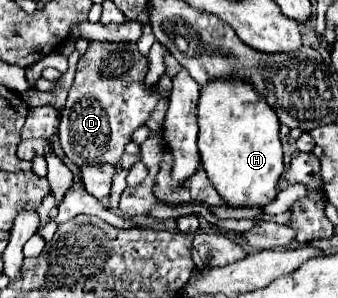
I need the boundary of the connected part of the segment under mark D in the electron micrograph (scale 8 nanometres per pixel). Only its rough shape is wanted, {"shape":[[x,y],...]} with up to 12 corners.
{"shape":[[89,43],[59,123],[75,165],[119,163],[171,93],[135,43]]}

